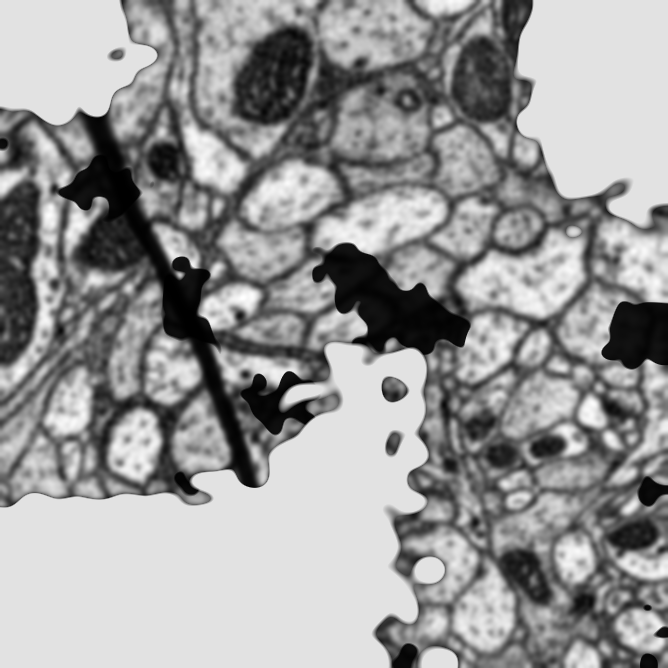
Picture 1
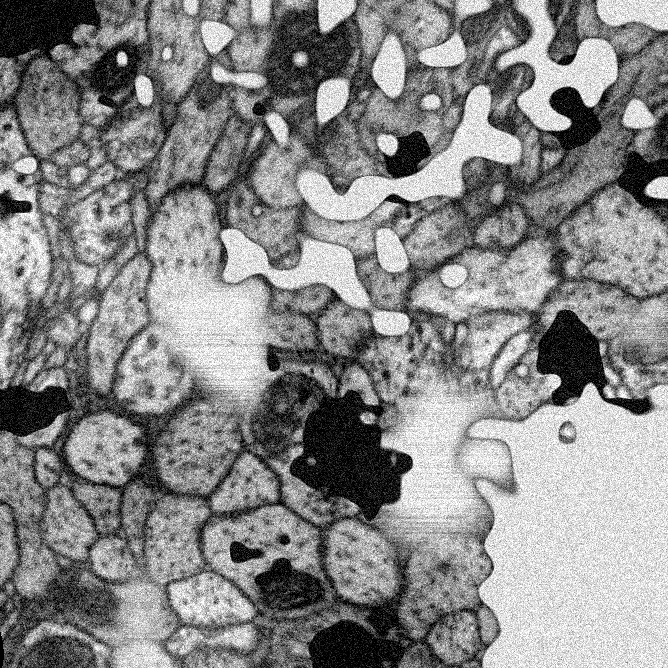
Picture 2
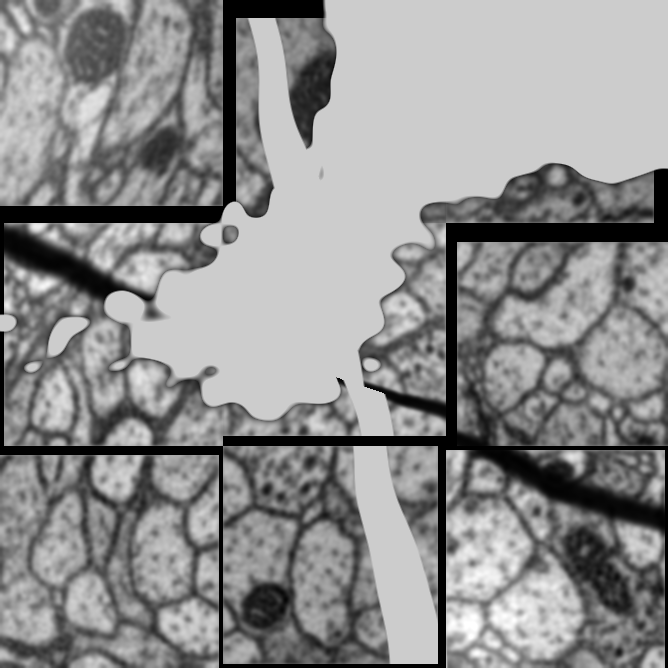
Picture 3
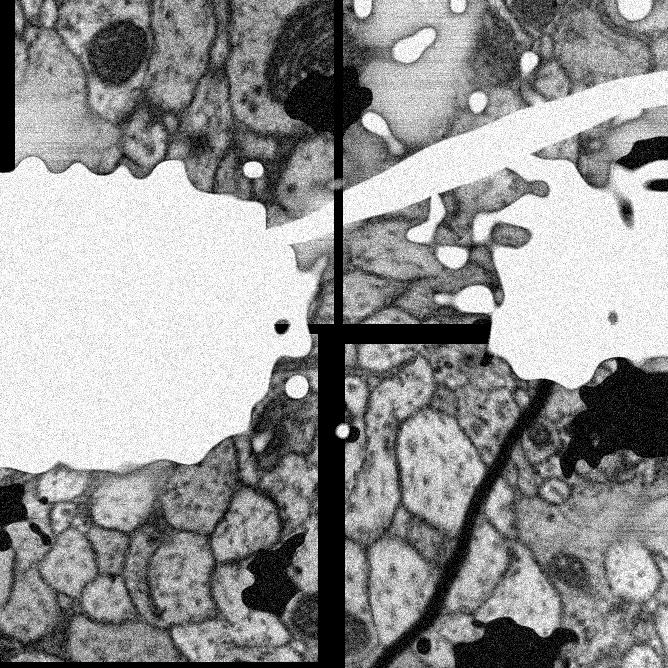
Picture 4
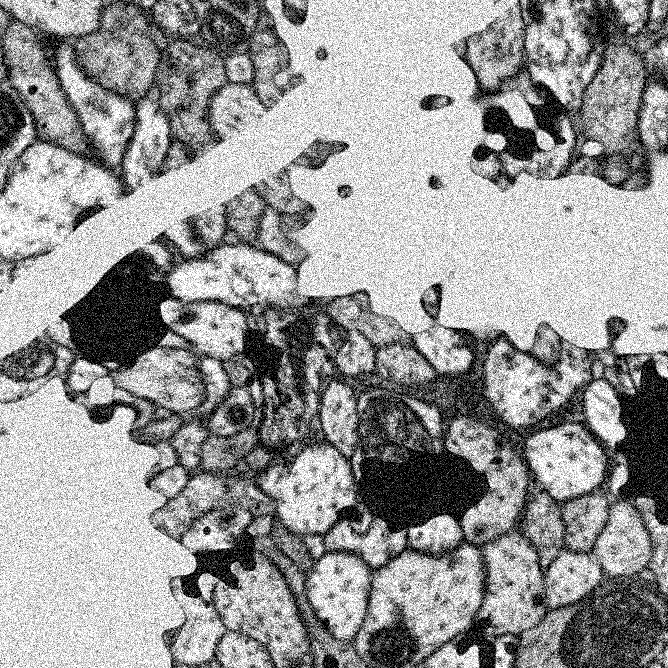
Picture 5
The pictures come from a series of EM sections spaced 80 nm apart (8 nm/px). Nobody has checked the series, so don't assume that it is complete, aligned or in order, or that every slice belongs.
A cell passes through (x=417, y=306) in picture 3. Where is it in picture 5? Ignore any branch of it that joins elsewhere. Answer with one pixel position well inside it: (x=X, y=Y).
(x=351, y=352)

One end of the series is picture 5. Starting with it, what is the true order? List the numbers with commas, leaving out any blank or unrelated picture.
5, 2, 4, 1, 3

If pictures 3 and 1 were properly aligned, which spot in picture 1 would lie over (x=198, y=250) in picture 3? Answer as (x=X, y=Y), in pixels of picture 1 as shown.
(x=206, y=250)

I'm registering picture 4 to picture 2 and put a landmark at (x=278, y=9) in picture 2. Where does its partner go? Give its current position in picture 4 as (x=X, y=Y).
(x=270, y=13)

